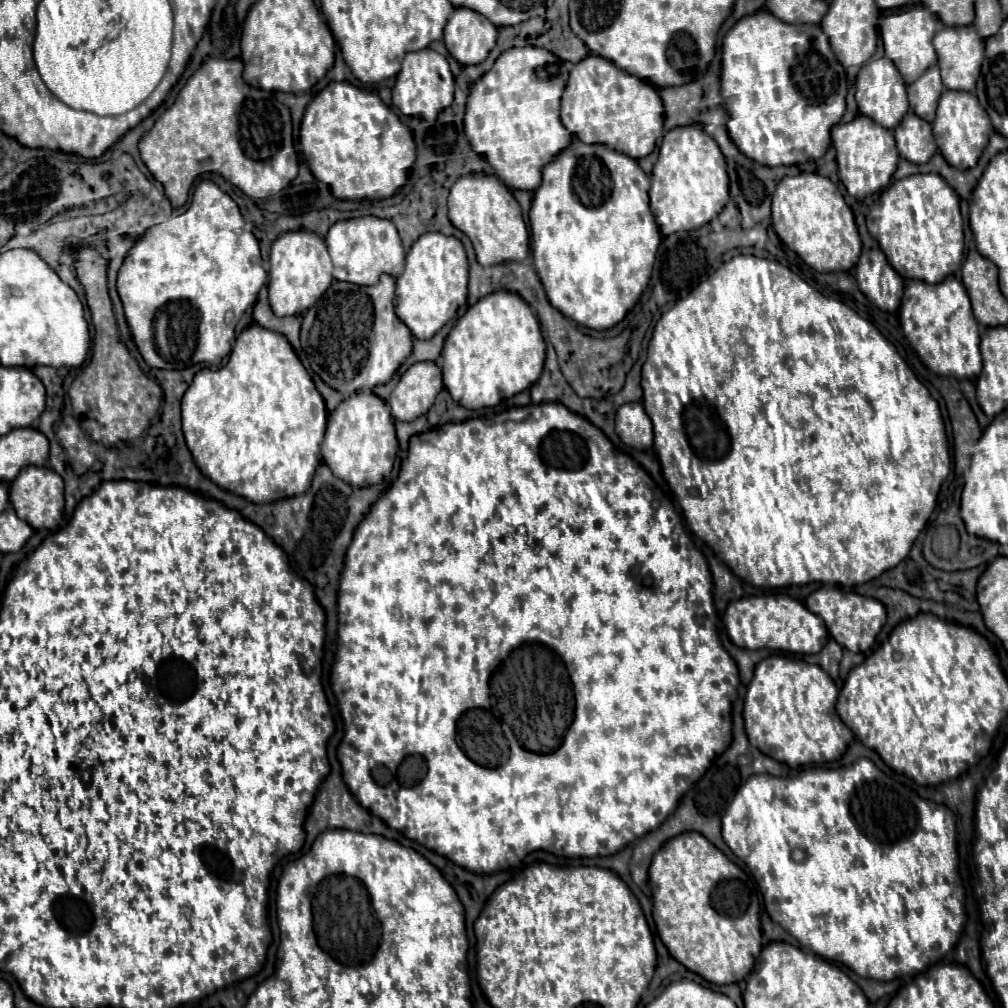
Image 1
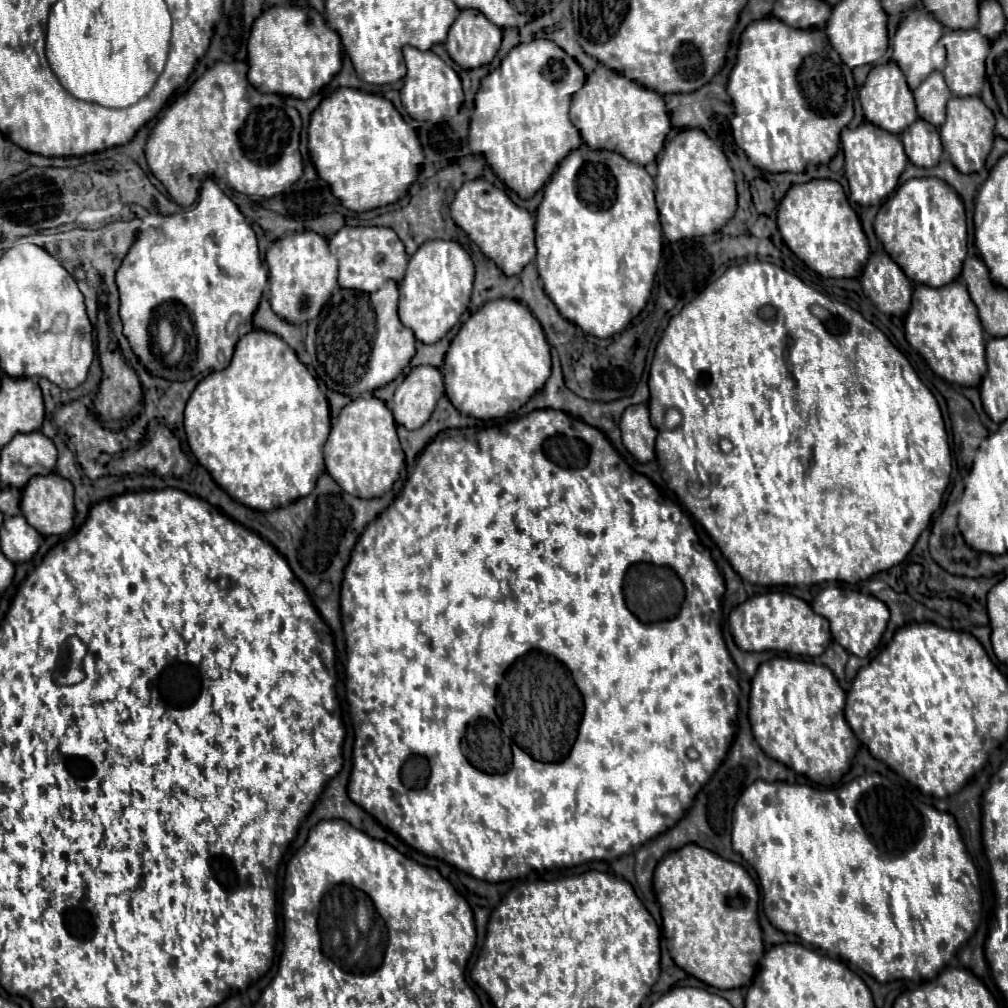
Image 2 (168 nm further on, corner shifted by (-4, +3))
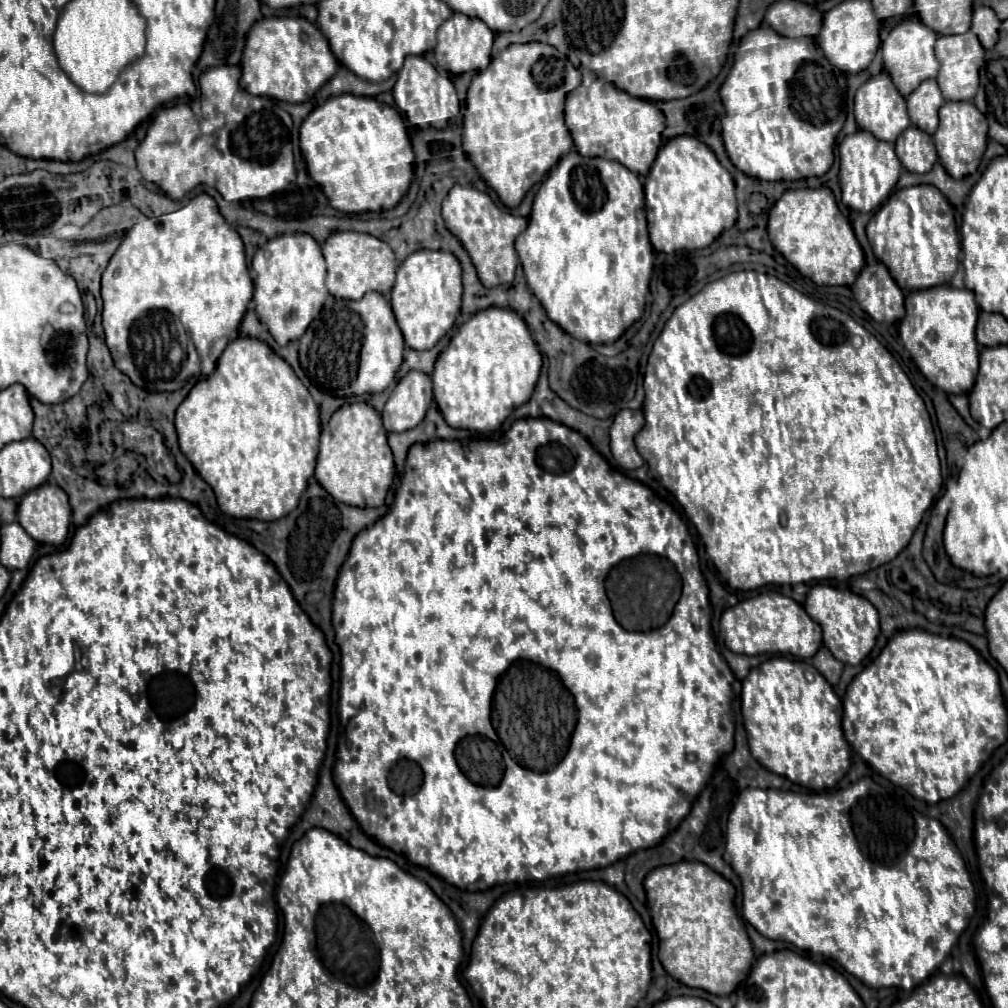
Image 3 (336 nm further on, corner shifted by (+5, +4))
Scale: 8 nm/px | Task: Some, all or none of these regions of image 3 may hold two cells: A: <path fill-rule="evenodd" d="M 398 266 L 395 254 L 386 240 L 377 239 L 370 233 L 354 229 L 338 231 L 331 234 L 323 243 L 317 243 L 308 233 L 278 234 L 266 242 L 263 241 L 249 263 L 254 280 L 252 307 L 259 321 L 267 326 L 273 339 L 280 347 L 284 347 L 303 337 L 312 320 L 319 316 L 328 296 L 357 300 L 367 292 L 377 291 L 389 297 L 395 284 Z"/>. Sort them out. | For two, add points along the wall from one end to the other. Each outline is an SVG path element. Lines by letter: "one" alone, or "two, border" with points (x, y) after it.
A: two, border (321, 243), (321, 251), (325, 261), (325, 286), (326, 291), (330, 295)

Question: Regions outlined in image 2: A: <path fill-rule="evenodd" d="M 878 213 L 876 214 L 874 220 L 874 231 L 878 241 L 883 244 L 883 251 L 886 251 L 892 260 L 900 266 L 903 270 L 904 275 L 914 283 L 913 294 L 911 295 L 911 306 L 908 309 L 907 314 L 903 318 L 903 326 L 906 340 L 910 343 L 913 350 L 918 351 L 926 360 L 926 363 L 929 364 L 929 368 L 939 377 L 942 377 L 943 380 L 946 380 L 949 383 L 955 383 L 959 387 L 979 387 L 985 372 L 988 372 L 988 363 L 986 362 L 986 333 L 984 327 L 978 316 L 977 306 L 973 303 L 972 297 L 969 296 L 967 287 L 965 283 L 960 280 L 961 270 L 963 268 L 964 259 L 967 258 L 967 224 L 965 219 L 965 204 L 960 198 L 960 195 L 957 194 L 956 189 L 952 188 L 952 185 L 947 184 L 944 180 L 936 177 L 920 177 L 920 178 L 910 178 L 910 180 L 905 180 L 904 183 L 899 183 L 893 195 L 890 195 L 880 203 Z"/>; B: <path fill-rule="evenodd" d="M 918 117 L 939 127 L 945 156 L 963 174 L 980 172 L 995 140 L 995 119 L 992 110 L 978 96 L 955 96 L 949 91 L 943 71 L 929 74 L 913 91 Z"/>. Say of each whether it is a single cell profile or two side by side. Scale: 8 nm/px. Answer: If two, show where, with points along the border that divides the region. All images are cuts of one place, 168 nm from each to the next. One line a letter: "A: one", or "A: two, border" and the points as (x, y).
A: two, border (959, 280), (953, 280), (937, 287), (926, 283), (914, 285)
B: two, border (952, 95), (946, 102), (945, 119), (938, 126)

